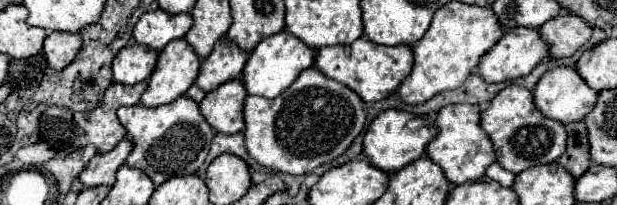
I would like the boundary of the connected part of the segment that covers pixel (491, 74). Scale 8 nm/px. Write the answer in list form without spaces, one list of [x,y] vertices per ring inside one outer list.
[[[511,28],[481,58],[481,62],[479,62],[479,74],[481,74],[481,78],[485,82],[509,82],[509,80],[527,76],[547,56],[549,56],[549,46],[541,40],[539,30],[535,30],[535,28]]]

